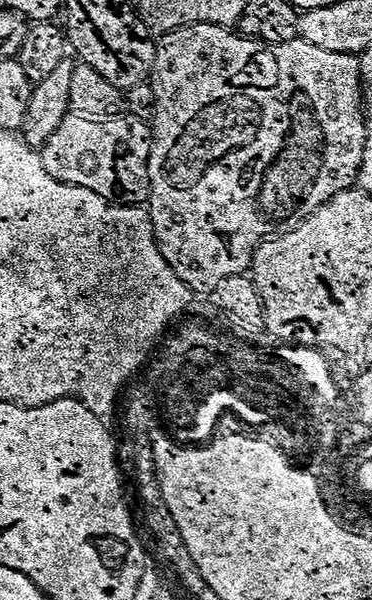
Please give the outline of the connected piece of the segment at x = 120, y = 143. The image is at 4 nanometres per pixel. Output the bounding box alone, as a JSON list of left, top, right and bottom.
[42,112,153,204]

